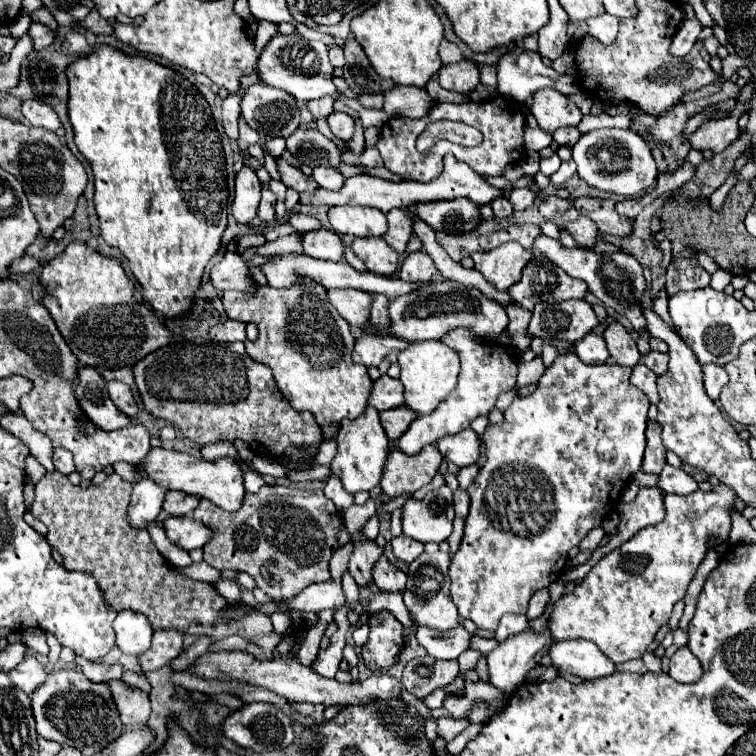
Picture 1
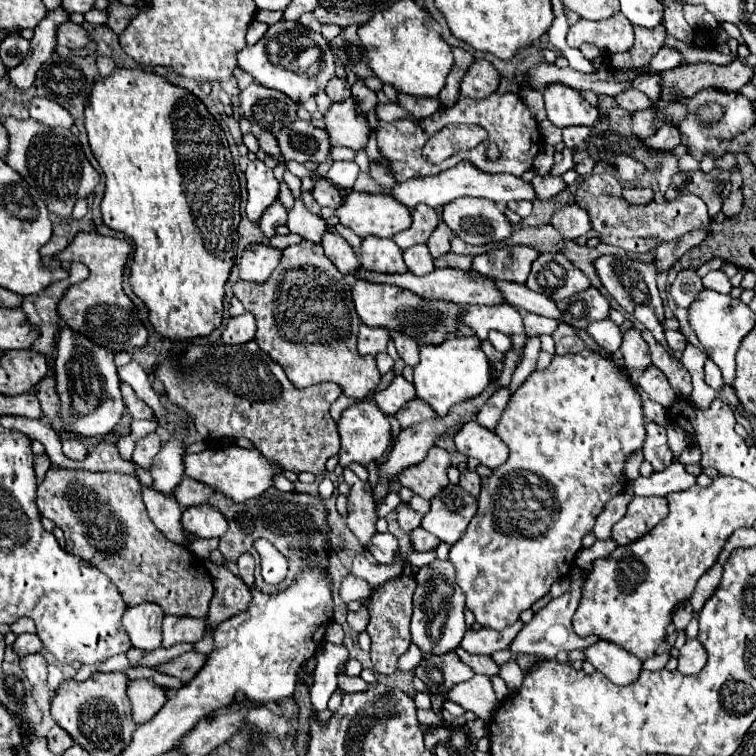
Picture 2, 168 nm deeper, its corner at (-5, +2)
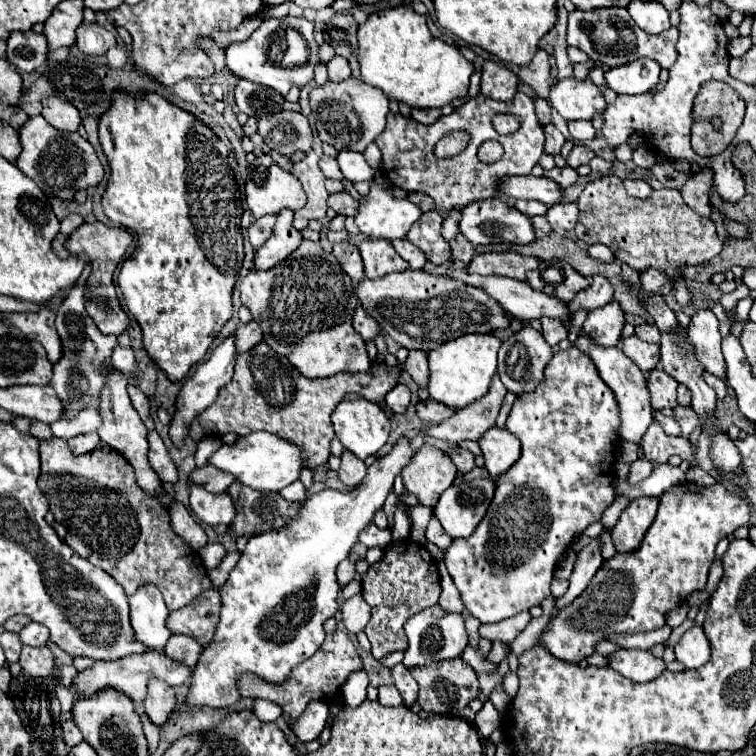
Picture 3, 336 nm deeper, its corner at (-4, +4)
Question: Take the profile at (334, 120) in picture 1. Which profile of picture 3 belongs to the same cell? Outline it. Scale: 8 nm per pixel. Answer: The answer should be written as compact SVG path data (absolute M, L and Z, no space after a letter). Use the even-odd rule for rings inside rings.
M348 78L344 82L328 82L322 88L310 92L310 106L316 118L316 130L320 140L332 144L336 150L354 150L364 152L370 142L384 130L388 114L388 96L374 86L368 86L362 80Z

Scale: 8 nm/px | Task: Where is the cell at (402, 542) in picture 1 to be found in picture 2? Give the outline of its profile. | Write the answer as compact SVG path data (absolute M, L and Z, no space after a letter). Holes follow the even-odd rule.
M415 528L411 534L411 544L413 544L413 550L417 552L429 552L429 550L435 550L441 544L441 540L423 528Z

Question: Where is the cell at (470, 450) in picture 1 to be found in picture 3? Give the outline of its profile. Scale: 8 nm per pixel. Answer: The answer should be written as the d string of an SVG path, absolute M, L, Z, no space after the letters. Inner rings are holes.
M496 426L490 428L490 432L486 432L478 444L484 456L484 466L492 478L506 472L506 468L510 468L520 454L520 440L508 430Z

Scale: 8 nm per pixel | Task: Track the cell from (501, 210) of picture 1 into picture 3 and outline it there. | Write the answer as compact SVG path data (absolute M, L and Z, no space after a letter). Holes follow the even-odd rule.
M518 200L518 202L516 202L516 208L518 208L522 214L526 214L526 216L536 216L536 214L542 216L542 214L548 210L546 204L542 204L542 202L528 202L528 200Z

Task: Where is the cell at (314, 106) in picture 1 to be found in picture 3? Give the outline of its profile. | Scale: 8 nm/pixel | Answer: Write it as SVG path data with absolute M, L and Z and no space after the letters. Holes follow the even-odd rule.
M334 56L326 66L328 66L328 76L332 82L342 82L342 80L350 78L350 66L348 66L346 58Z

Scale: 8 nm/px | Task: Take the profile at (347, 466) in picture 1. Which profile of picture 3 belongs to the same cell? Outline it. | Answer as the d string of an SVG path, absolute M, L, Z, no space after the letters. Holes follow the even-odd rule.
M364 398L342 400L332 414L332 424L342 446L360 460L376 454L390 434L390 416Z

